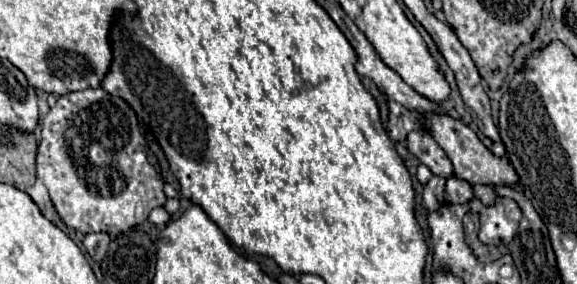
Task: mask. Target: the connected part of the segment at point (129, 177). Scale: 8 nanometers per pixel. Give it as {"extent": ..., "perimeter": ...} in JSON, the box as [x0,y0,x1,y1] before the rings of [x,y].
{"extent":[36,88,164,236],"perimeter":[[[86,88],[82,92],[68,92],[58,98],[56,106],[42,118],[42,142],[36,156],[38,180],[48,188],[50,200],[60,214],[62,222],[82,234],[106,232],[118,236],[138,224],[142,224],[150,210],[164,206],[164,182],[158,170],[158,162],[146,146],[144,136],[138,130],[134,110],[118,96],[110,96],[102,88]]]}

